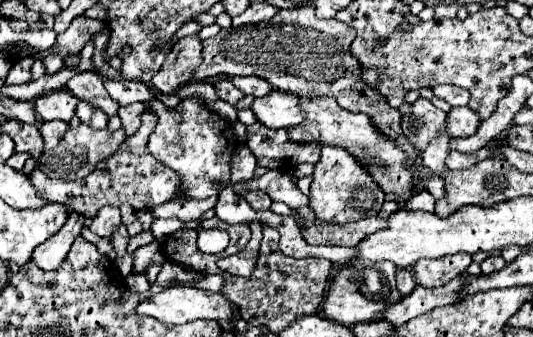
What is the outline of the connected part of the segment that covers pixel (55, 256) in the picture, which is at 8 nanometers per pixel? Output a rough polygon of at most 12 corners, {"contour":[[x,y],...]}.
{"contour":[[70,212],[66,224],[40,244],[32,262],[56,270],[74,238],[86,226],[82,214]]}

